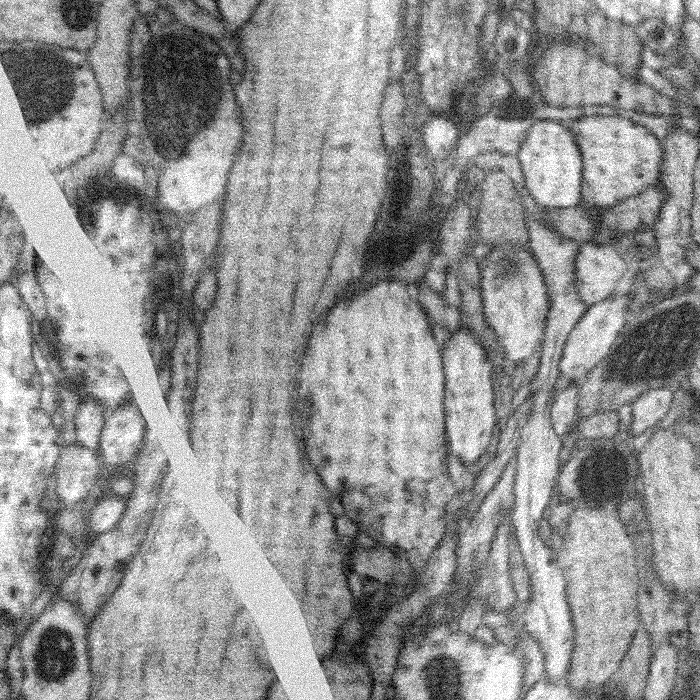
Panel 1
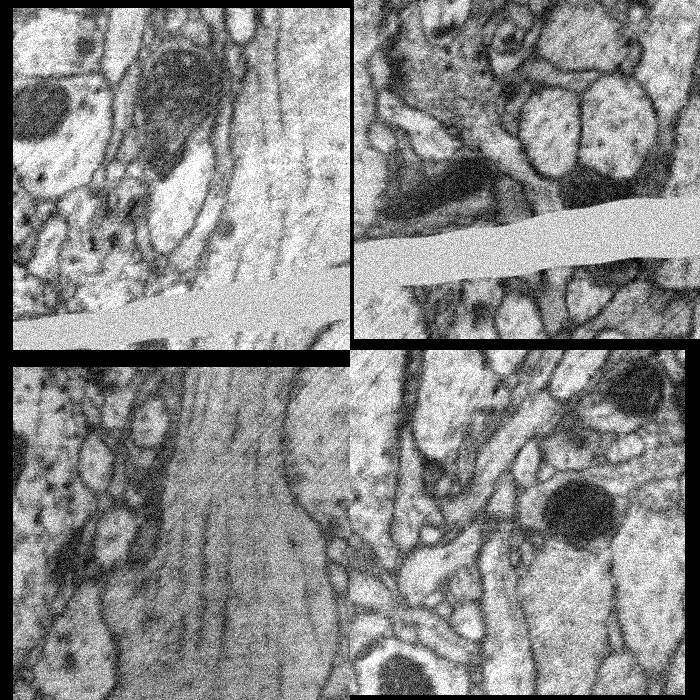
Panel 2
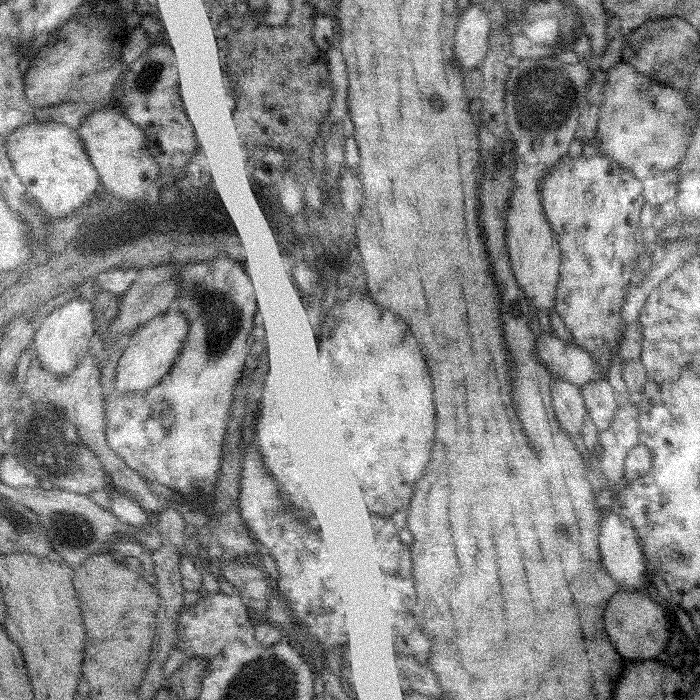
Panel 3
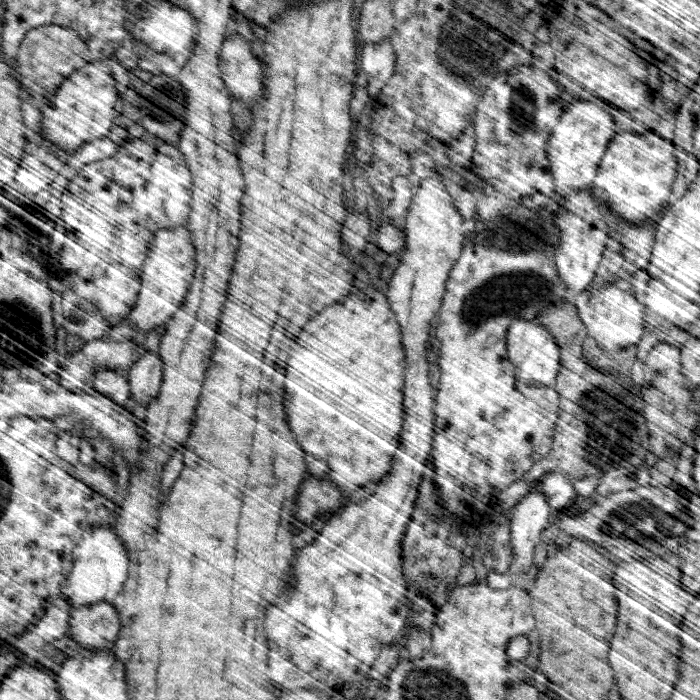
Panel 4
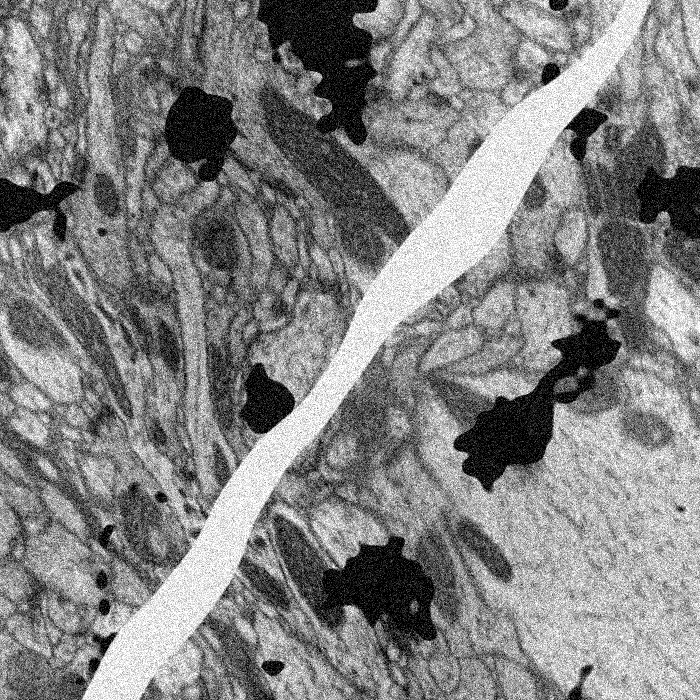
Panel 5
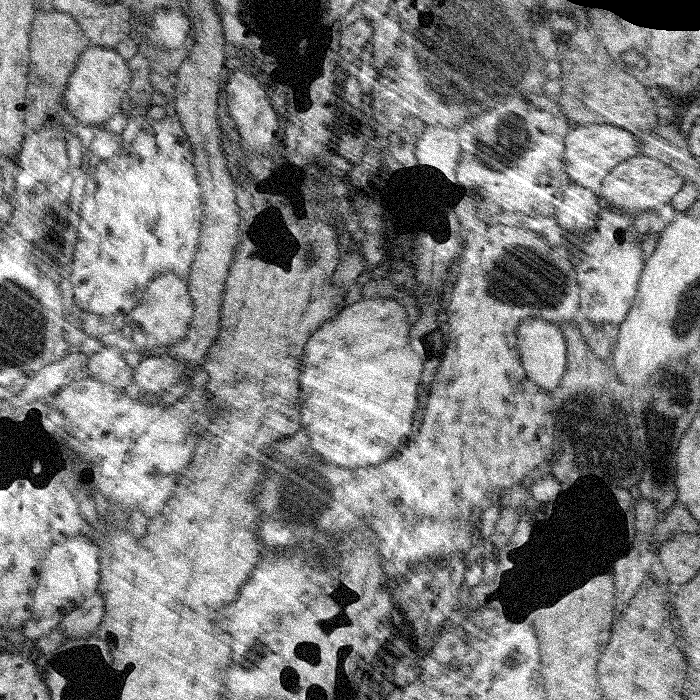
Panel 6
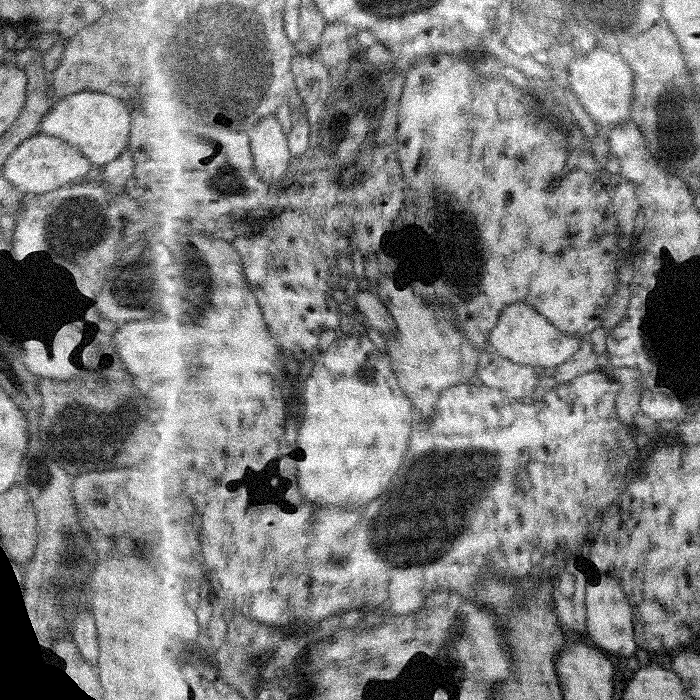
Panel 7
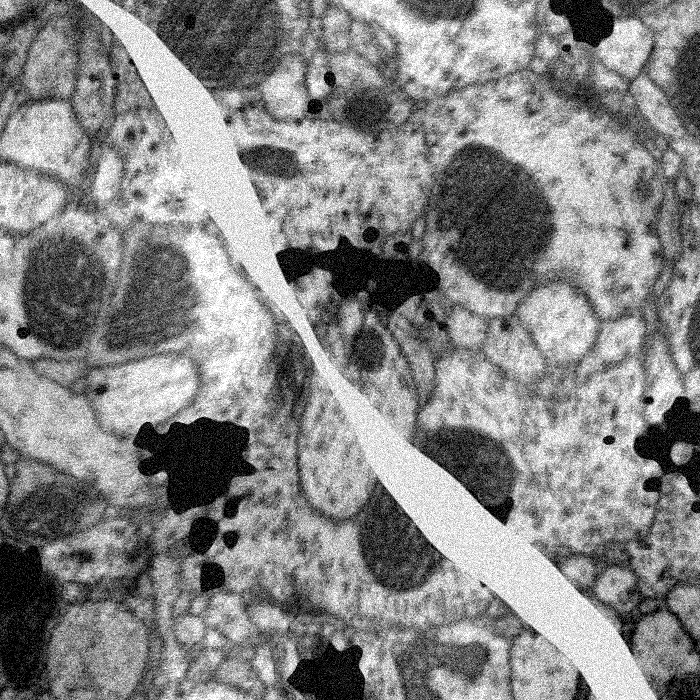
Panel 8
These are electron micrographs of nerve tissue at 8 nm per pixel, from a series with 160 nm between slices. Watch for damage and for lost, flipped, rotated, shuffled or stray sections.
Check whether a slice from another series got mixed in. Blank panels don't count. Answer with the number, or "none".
5

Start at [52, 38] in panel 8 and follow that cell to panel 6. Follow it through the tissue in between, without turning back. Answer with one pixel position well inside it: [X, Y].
[602, 95]

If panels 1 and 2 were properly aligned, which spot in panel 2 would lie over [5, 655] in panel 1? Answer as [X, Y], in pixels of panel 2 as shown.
[18, 672]

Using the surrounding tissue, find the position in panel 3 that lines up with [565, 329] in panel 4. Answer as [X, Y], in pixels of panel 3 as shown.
[114, 333]

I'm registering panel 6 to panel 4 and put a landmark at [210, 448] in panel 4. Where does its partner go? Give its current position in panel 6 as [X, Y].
[203, 443]

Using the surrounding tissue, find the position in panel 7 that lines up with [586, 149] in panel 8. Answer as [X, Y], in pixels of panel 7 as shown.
[540, 188]

